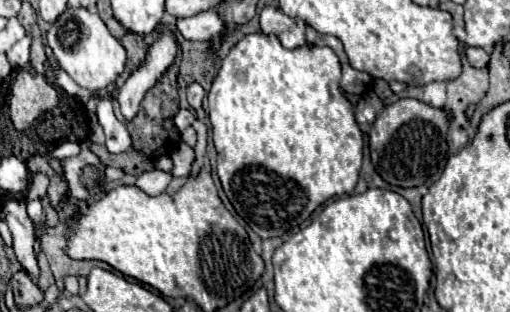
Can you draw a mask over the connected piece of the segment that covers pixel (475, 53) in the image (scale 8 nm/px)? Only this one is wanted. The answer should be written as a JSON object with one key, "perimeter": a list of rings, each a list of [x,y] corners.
{"perimeter":[[[467,47],[467,49],[465,49],[465,55],[467,55],[469,63],[471,63],[473,67],[477,67],[477,69],[487,67],[487,63],[489,63],[489,59],[491,59],[491,55],[489,55],[485,49],[479,49],[479,47]]]}

